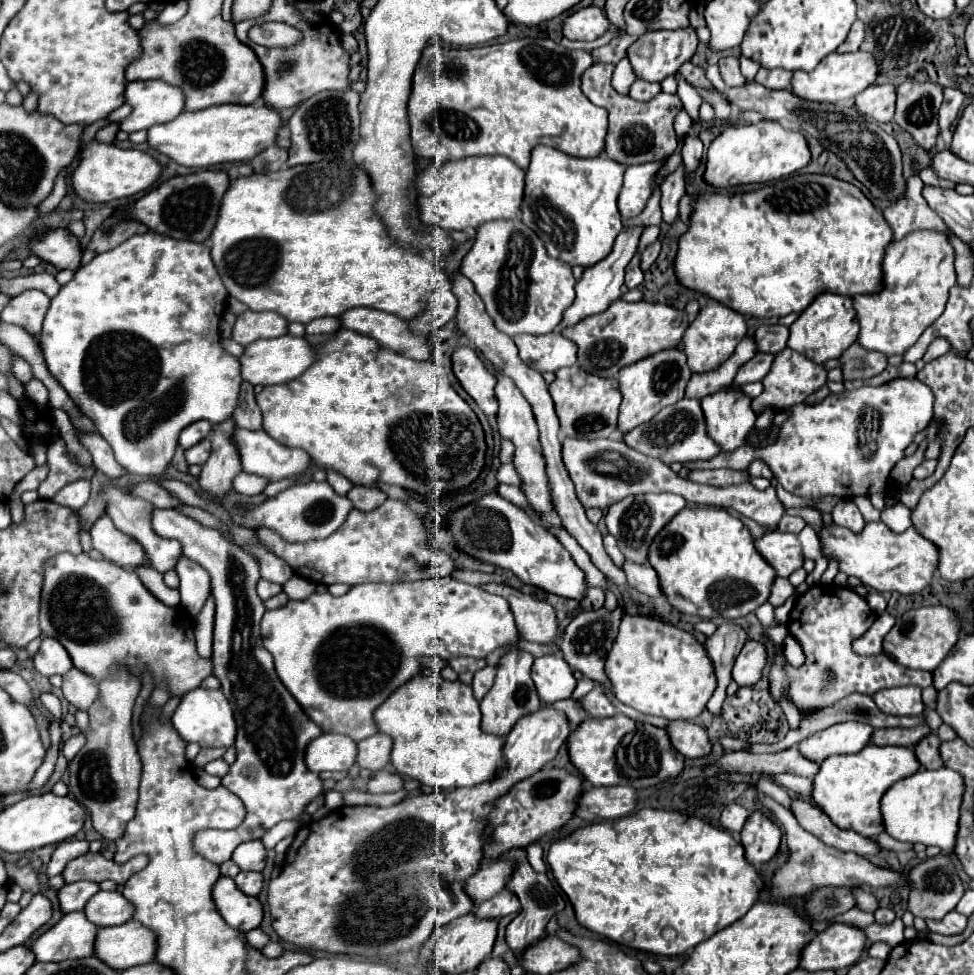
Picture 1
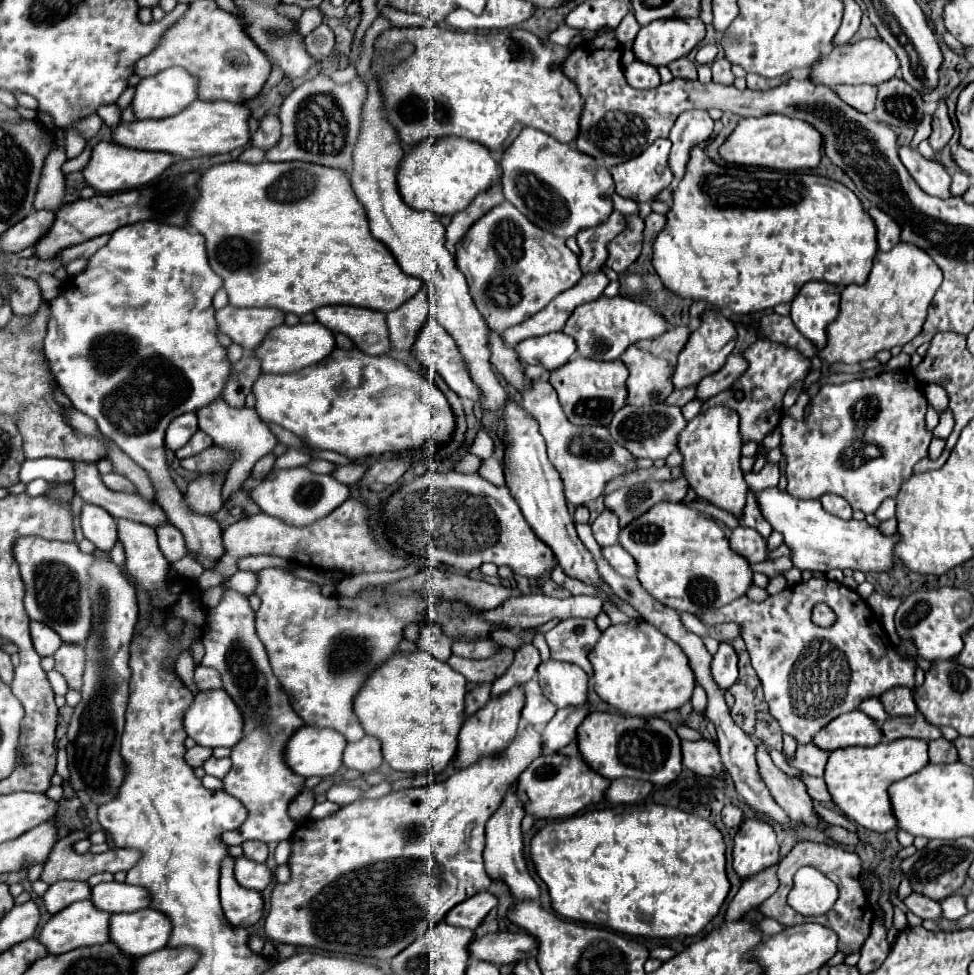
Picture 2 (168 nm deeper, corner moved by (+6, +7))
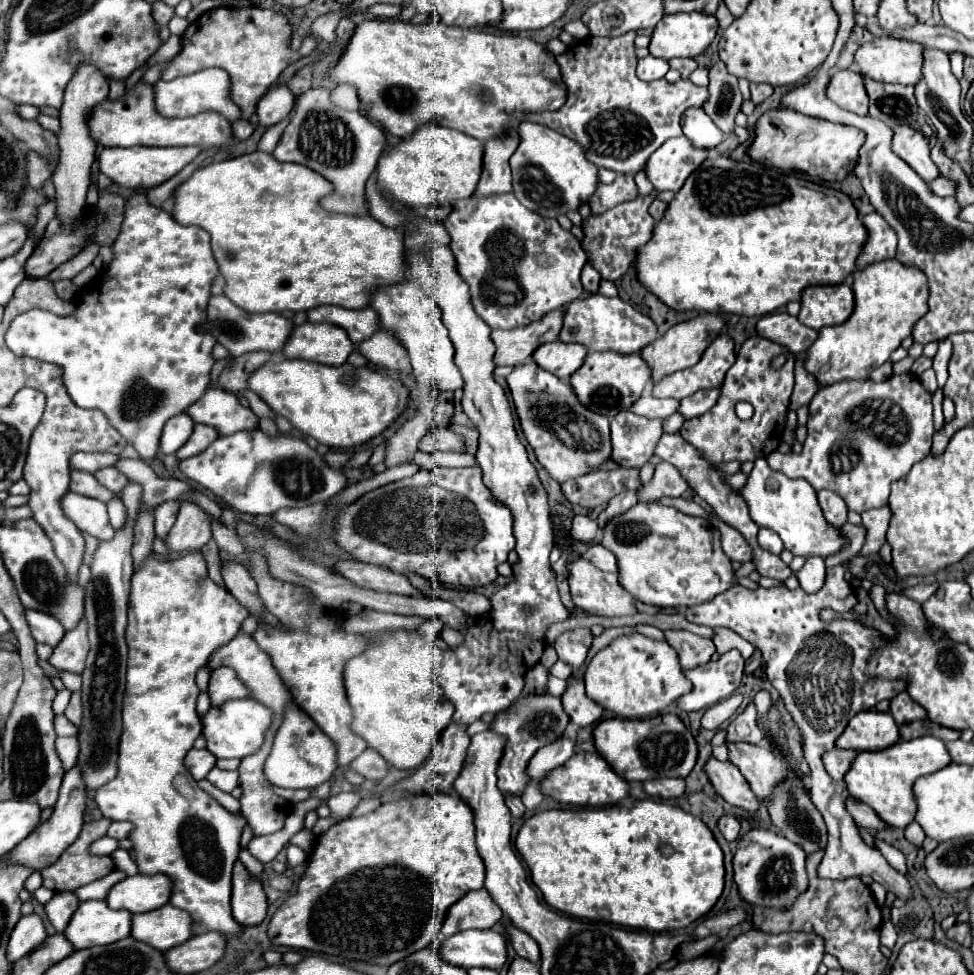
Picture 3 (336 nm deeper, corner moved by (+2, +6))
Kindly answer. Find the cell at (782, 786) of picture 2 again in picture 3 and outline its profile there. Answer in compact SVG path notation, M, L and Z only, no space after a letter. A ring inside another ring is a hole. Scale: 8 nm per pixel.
M724 742L728 748L728 760L738 766L748 780L752 792L764 800L772 794L772 786L782 782L786 770L776 754L764 744L750 742Z

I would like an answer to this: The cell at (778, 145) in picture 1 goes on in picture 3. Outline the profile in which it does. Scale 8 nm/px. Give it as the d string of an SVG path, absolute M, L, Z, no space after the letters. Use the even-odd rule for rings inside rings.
M770 110L756 122L756 138L748 148L752 160L782 170L800 170L826 182L842 182L854 172L860 160L864 132L856 126L834 124L822 118L806 116L796 110Z

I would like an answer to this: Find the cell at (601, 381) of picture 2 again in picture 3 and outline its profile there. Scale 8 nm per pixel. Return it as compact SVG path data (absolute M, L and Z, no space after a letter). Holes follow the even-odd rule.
M590 352L584 360L584 368L580 368L572 378L572 388L584 406L614 418L618 412L628 410L636 398L640 398L644 386L652 378L652 370L644 362L640 354L616 354L616 352Z

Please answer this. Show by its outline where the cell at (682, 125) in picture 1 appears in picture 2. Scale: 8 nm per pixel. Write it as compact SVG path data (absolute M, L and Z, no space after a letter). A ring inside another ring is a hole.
M660 139L656 141L656 145L648 147L640 157L612 167L610 173L616 183L616 193L636 203L652 201L674 179L666 163L668 153L670 141Z

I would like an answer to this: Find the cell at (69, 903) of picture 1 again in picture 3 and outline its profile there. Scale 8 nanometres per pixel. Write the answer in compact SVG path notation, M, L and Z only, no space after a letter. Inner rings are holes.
M64 892L64 894L54 894L54 898L46 904L46 914L52 926L58 932L64 932L76 908L78 908L78 898L72 892Z

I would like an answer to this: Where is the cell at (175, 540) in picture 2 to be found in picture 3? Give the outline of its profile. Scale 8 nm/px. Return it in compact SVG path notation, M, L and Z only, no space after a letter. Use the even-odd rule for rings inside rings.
M162 502L160 506L154 508L154 528L160 540L164 540L164 534L168 534L168 530L174 526L178 510L180 502Z

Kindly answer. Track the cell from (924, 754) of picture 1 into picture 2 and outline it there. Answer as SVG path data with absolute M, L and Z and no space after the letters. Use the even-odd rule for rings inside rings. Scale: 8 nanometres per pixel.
M944 737L928 741L928 757L930 757L930 763L950 763L950 761L954 763L958 759L954 745L950 745L950 741Z

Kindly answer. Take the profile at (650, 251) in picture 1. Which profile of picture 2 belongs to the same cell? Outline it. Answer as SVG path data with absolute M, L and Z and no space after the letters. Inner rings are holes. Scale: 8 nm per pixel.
M650 213L646 217L646 227L644 227L644 237L652 237L652 235L658 235L666 225L666 217L664 215L658 215L658 213Z

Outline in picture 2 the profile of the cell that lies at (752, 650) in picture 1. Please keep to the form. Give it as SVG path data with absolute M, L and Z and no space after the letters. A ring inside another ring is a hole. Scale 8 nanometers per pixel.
M720 643L714 661L712 661L712 675L720 689L730 689L738 679L738 655L730 643Z

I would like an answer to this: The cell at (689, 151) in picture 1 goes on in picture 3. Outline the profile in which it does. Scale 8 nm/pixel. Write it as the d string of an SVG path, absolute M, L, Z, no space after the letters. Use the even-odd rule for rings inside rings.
M726 156L720 158L708 158L702 162L700 168L696 168L696 172L692 172L686 180L686 184L676 192L674 200L668 204L664 218L654 224L652 230L652 238L640 246L636 250L636 278L638 282L656 298L660 298L666 306L678 310L678 312L716 312L716 314L736 314L736 316L766 316L776 312L778 308L786 306L788 302L798 302L800 300L800 292L806 286L812 284L840 284L846 280L846 276L850 276L854 272L856 266L856 258L860 254L860 246L864 246L866 242L866 230L858 218L858 212L852 204L852 200L838 192L838 190L830 190L830 192L818 192L812 190L808 186L802 186L798 178L794 178L792 174L786 174L784 170L778 170L774 166L764 166L758 162L736 162L736 160L728 160Z

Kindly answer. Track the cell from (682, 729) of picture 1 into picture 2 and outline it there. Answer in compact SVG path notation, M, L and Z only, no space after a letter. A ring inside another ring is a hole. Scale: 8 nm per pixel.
M698 739L698 741L682 741L682 755L684 761L682 765L694 771L696 775L704 777L722 777L722 763L720 763L720 753L716 745L708 739Z

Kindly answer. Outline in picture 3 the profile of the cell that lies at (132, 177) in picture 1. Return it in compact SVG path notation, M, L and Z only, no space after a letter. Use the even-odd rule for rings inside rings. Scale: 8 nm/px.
M136 146L136 148L104 148L100 152L98 164L100 164L100 172L104 172L116 184L126 186L126 188L134 188L134 190L138 190L138 188L148 190L148 188L160 186L162 182L176 176L198 154L200 154L198 146L182 146L182 148L144 148L144 146Z

